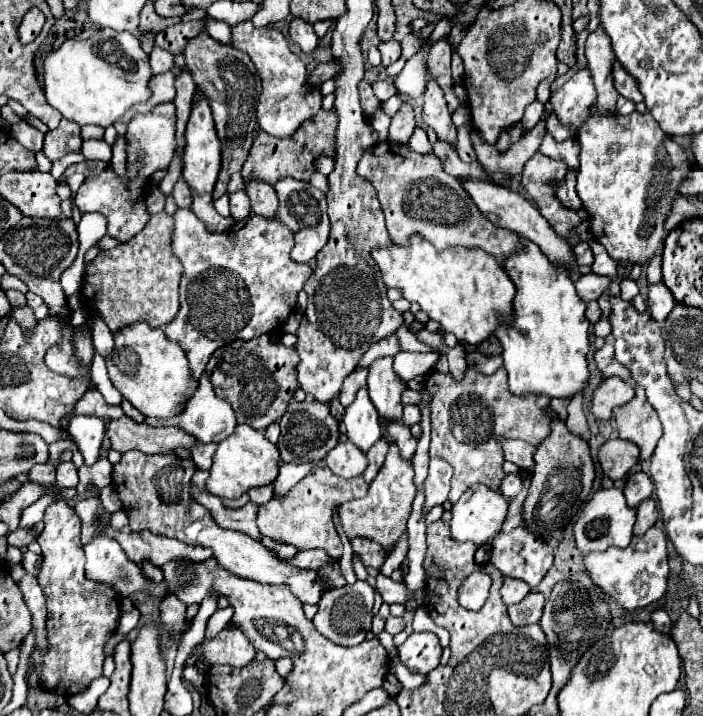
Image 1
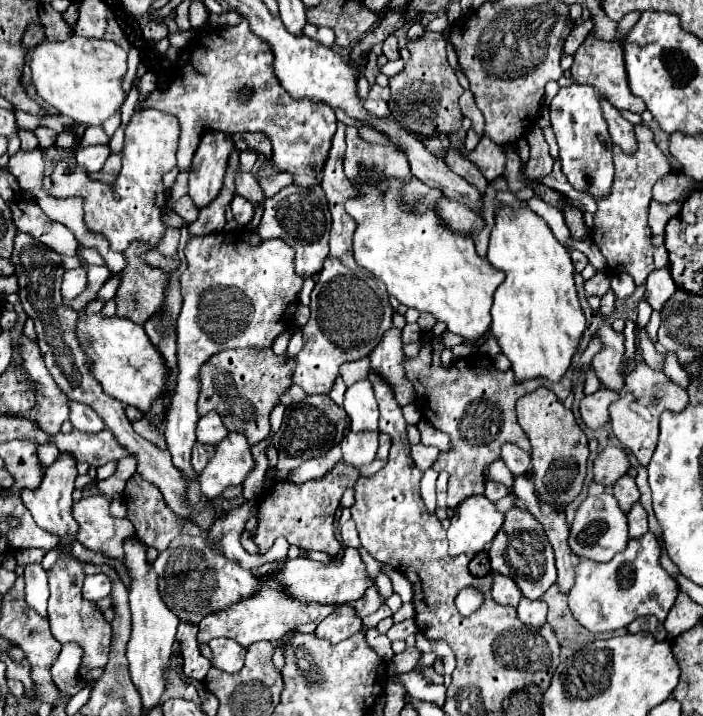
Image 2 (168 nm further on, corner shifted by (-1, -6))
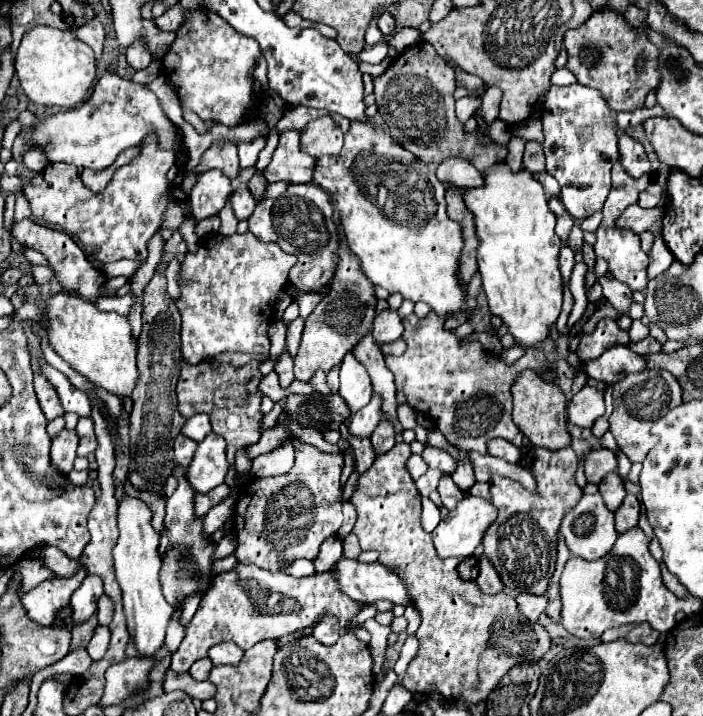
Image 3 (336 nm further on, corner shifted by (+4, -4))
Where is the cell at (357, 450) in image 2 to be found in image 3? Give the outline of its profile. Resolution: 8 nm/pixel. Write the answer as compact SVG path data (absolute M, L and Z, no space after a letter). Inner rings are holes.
M372 393L370 403L350 417L350 433L356 437L370 437L382 417L380 405L382 405L382 397L378 393Z

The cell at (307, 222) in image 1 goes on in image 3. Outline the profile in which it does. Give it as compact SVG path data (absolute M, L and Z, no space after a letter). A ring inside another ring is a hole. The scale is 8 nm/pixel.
M288 185L278 199L264 199L248 219L250 231L260 241L276 241L280 249L298 257L288 281L302 293L320 293L334 277L338 265L338 229L328 193L316 185Z

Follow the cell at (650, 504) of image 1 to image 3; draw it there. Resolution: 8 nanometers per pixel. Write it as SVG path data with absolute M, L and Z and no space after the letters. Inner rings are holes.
M628 493L624 497L624 503L620 505L620 509L614 515L616 515L616 531L618 533L626 533L628 529L636 527L638 519L640 519L640 503L638 503L636 495Z

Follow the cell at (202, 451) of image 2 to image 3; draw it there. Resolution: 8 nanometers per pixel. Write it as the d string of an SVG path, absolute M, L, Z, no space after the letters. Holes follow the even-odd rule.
M180 433L174 441L174 461L186 469L186 465L190 465L190 461L192 461L196 445L198 445L196 441L192 441Z

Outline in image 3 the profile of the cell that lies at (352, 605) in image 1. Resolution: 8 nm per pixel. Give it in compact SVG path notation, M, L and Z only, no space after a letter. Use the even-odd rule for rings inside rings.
M330 613L324 615L322 623L314 627L314 637L316 641L320 641L322 645L334 645L340 637L340 625L338 625L338 619Z

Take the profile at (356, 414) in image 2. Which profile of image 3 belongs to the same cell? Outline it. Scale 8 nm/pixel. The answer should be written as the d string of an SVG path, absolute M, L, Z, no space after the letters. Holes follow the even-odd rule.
M348 353L348 357L344 357L340 365L340 391L338 393L344 397L352 413L362 409L370 401L370 395L372 395L370 377L364 365L360 365L360 361L352 357L352 353Z

